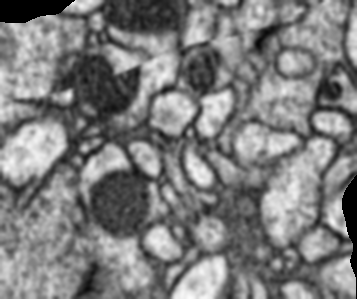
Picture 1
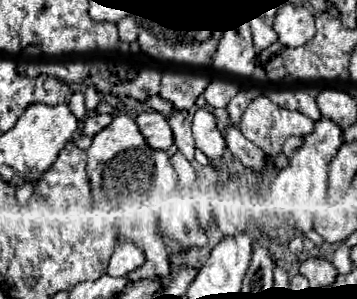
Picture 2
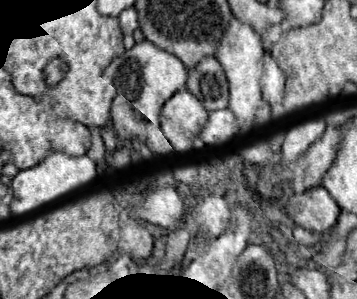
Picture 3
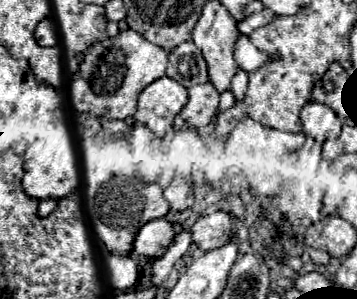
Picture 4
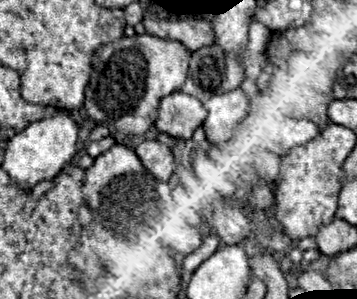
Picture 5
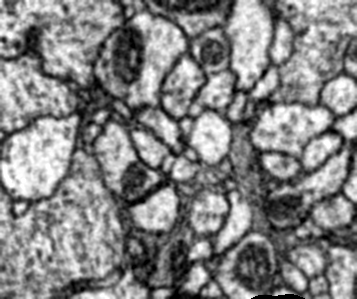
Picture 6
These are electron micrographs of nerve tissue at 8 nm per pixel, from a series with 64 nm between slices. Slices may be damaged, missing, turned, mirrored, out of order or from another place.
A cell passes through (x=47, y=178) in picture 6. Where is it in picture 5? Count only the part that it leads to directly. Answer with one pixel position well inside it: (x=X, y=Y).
(x=39, y=153)

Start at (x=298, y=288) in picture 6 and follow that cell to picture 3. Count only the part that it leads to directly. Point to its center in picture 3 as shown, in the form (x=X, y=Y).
(x=293, y=298)

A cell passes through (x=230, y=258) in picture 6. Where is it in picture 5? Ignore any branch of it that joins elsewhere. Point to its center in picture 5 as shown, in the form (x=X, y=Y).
(x=256, y=292)

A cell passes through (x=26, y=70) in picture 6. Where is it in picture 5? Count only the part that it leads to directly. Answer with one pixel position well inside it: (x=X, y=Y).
(x=3, y=102)

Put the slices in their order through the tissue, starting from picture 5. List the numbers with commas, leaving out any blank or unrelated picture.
5, 1, 2, 4, 3, 6

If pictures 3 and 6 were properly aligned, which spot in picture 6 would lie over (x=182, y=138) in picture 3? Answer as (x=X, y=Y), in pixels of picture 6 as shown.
(x=181, y=108)

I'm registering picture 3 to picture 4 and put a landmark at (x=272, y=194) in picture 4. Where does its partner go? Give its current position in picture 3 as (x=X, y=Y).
(x=255, y=161)

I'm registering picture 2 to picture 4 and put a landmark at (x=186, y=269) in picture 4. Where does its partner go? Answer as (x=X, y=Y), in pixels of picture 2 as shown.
(x=206, y=258)

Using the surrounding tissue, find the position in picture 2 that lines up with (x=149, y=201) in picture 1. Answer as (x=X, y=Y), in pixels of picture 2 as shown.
(x=160, y=172)

